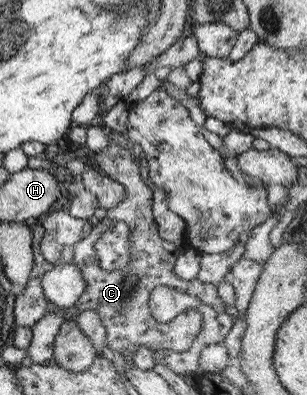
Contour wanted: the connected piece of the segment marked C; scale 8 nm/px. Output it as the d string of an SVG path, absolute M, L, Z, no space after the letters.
M105 125L100 126L109 136L109 142L98 153L94 153L94 161L97 162L105 176L119 183L125 191L122 201L107 210L104 221L106 223L112 221L112 213L114 213L114 222L123 221L130 226L131 258L122 269L94 271L96 267L92 267L92 245L95 241L94 233L100 233L102 223L98 223L96 229L91 229L82 241L72 245L74 263L78 266L82 279L85 281L84 292L74 307L78 314L82 311L98 313L98 319L106 333L105 346L120 355L126 351L130 352L133 358L136 349L140 349L140 346L149 347L148 349L155 352L159 350L170 353L188 351L198 336L202 324L202 315L198 309L186 309L171 321L158 323L150 317L147 307L148 299L154 290L164 286L184 287L184 280L172 271L175 259L180 255L180 248L174 248L157 234L157 225L151 212L152 191L142 182L140 172L138 172L138 163L134 162L136 157L132 155L131 149L117 145L116 141L110 138L110 130Z

